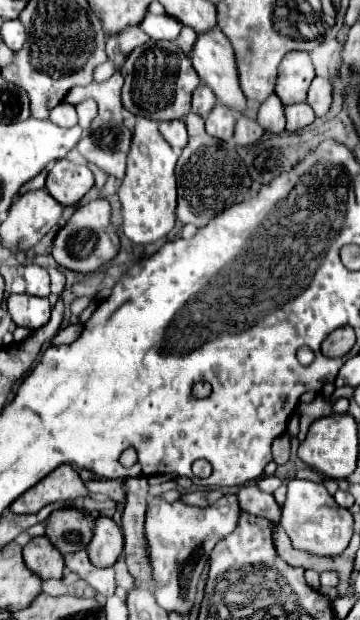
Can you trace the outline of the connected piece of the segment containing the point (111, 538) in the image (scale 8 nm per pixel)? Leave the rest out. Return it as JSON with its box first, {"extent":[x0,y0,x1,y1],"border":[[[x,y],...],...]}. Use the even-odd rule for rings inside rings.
{"extent":[87,517,123,567],"border":[[[97,517],[93,525],[93,539],[87,547],[89,559],[95,567],[111,567],[123,551],[123,533],[109,517]]]}

